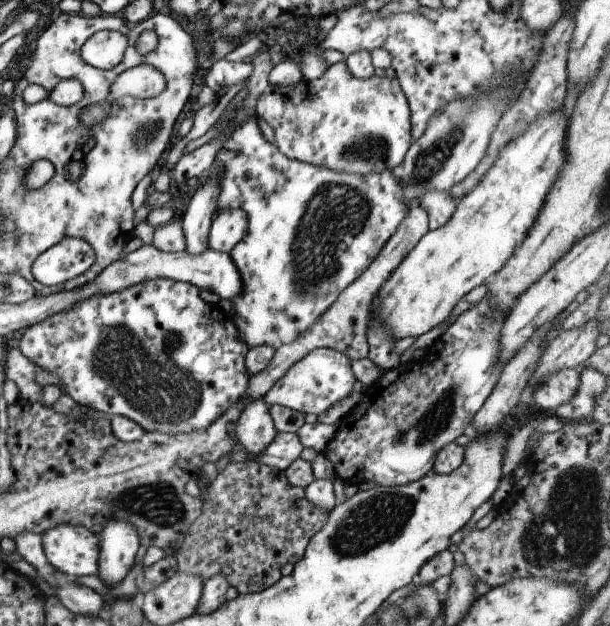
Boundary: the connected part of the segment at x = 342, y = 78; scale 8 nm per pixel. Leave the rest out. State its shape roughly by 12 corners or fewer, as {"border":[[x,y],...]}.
{"border":[[397,77],[269,87],[255,113],[289,159],[362,176],[413,142]]}

